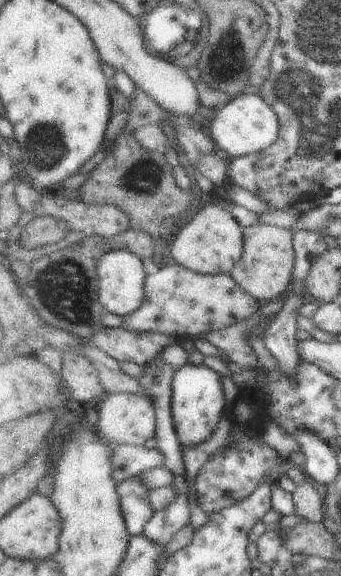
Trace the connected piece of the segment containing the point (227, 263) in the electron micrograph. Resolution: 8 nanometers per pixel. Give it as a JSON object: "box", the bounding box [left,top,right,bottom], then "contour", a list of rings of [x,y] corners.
{"box":[170,204,245,275],"contour":[[[207,204],[194,218],[177,232],[170,252],[178,264],[205,275],[232,273],[245,255],[245,228],[234,213],[223,204]]]}

